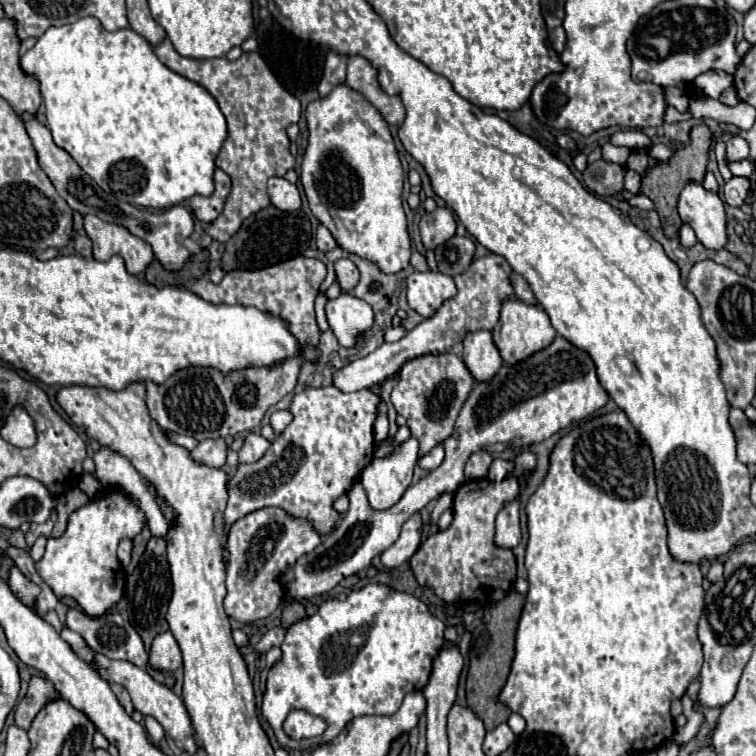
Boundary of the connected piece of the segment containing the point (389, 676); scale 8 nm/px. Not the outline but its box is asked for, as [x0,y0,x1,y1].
[261,583,445,751]

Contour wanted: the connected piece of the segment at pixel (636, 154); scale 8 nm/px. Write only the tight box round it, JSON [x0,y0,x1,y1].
[627,149,647,175]

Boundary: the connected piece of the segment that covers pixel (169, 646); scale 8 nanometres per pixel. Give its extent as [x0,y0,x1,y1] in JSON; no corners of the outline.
[149,631,183,673]

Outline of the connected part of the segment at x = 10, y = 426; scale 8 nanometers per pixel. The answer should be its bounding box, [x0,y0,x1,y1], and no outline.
[1,407,37,447]

